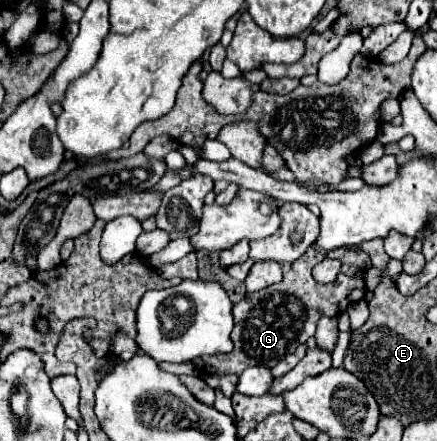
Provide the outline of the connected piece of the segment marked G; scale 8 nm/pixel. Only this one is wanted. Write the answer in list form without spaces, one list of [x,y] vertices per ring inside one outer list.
[[[310,247],[296,261],[284,263],[284,279],[280,283],[248,293],[240,303],[234,305],[234,349],[226,355],[206,355],[194,359],[192,363],[200,371],[216,375],[240,375],[242,369],[252,365],[274,367],[278,361],[282,361],[282,357],[286,357],[286,353],[294,353],[300,343],[306,343],[314,335],[320,317],[336,317],[344,313],[350,303],[360,301],[366,295],[364,281],[348,277],[344,273],[338,273],[334,283],[316,283],[312,277],[312,269],[316,263],[320,263],[320,259],[324,259],[324,255]]]

